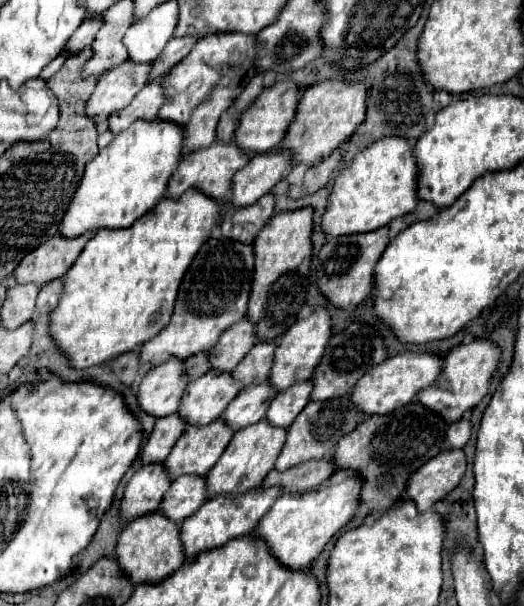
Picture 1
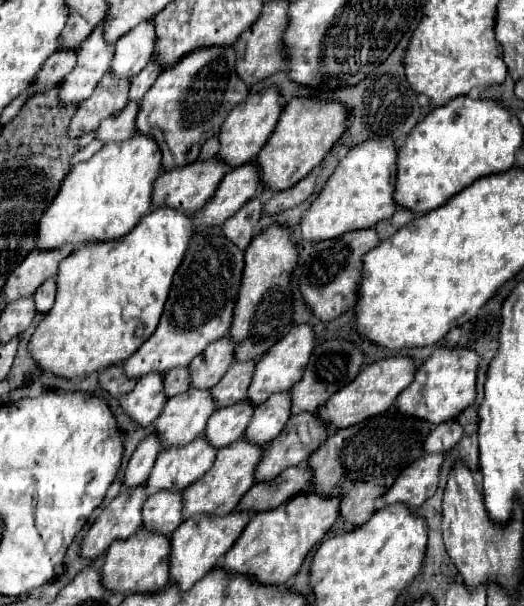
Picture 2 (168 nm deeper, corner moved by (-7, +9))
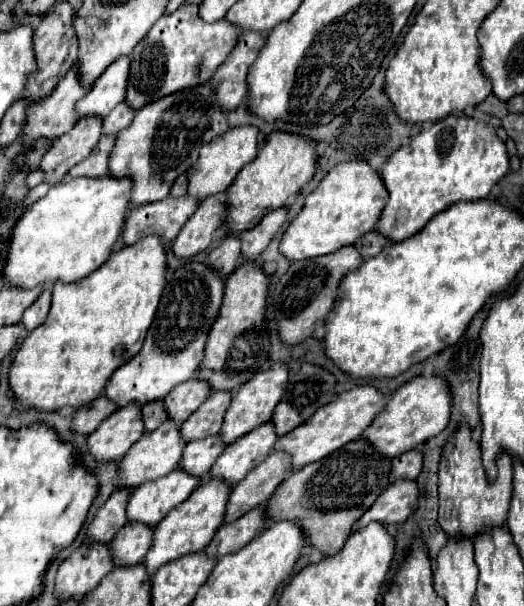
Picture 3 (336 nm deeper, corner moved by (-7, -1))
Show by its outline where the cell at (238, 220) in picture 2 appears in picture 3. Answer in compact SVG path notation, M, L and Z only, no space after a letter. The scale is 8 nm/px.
M229 234L217 248L209 252L207 264L213 264L213 268L221 268L225 276L229 276L241 260L241 240L235 234Z

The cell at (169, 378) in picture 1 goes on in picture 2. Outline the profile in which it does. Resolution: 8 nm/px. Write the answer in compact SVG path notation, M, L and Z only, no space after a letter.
M147 374L139 378L135 388L119 400L125 414L141 428L155 422L165 402L167 398L163 394L163 374Z

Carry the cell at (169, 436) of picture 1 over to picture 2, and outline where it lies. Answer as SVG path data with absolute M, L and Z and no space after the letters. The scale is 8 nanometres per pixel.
M153 434L147 436L147 438L137 446L137 450L133 452L133 456L131 456L129 464L127 464L127 470L125 470L125 480L123 480L125 490L137 488L137 486L141 486L141 484L147 480L149 470L153 468L159 452L161 452L159 438L153 438Z

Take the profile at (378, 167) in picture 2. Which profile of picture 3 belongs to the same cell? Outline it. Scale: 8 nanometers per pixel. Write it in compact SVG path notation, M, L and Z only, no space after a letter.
M365 160L337 164L323 182L307 196L303 210L289 224L281 240L281 252L289 260L305 260L337 252L343 246L355 244L365 232L375 230L379 216L389 200L389 192L381 174Z

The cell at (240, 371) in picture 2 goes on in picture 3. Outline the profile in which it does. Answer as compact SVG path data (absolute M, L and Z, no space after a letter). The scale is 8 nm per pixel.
M231 390L211 392L209 400L205 400L205 404L201 404L201 408L197 412L193 412L181 424L181 430L185 432L185 440L191 442L191 440L197 440L197 438L217 434L223 426L223 418L225 418L225 412L227 412L231 400L233 400Z

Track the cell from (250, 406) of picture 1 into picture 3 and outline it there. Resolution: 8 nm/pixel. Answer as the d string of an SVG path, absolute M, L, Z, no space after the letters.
M207 436L201 440L193 440L185 446L185 456L181 458L179 468L183 468L189 474L195 474L197 478L207 478L211 466L215 460L223 454L227 444L221 440L221 436Z

